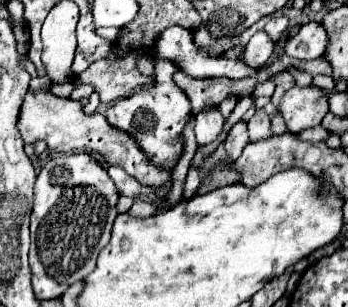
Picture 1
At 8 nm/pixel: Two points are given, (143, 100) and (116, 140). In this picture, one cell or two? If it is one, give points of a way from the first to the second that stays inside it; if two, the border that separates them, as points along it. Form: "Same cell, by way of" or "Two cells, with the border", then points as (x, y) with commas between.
Two cells, with the border (105, 115), (112, 127), (125, 131), (132, 139), (136, 140), (138, 147), (141, 148), (146, 157), (155, 166), (167, 168), (171, 172)

